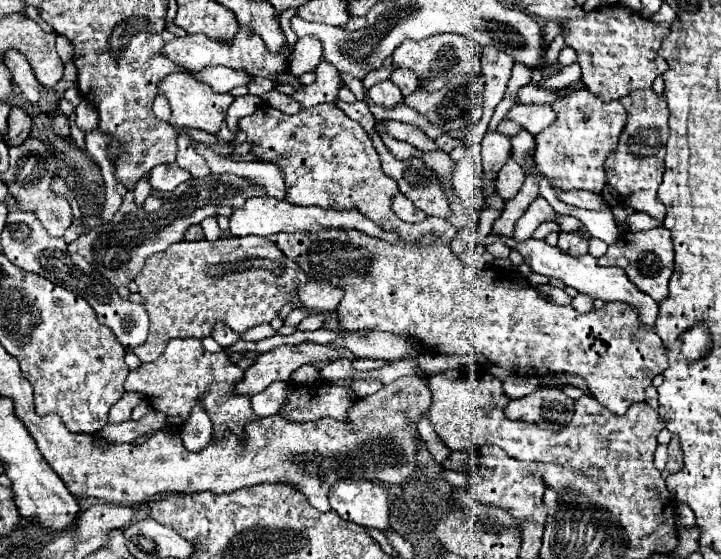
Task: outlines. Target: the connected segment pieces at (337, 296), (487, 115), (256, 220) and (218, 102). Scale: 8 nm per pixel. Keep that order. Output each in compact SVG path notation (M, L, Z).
M308 280L306 284L302 284L298 288L298 300L302 304L302 308L310 310L310 312L334 312L336 306L342 300L342 290L334 288L326 282L316 282L316 280Z
M486 46L482 52L482 74L484 74L484 116L482 120L474 126L474 130L470 132L470 136L474 136L474 140L482 140L482 136L486 134L488 122L494 114L494 108L498 106L498 102L504 98L504 92L508 88L508 80L510 80L510 72L512 72L512 58L504 52L500 52L494 46Z
M254 196L248 198L244 202L244 206L240 208L232 208L232 216L230 216L230 232L234 236L248 236L248 234L256 234L256 236L272 236L278 232L302 232L302 230L322 230L322 228L356 228L368 236L376 236L388 242L400 242L400 238L394 232L386 232L382 228L378 228L372 220L364 218L358 210L344 210L344 212L334 212L334 210L324 210L318 206L296 206L290 204L286 200L276 200L270 196Z
M172 72L168 74L160 84L158 84L158 94L164 96L170 102L172 108L172 118L170 122L174 126L186 126L186 128L198 128L210 134L216 134L224 140L234 140L234 134L226 126L226 110L232 104L234 96L232 94L218 94L214 92L206 82L196 80L188 72Z

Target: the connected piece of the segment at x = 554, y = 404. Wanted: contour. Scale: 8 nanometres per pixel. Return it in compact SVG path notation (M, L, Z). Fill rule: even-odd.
M538 388L536 392L510 400L504 408L504 416L510 420L522 420L538 428L564 428L574 414L574 400L558 388Z

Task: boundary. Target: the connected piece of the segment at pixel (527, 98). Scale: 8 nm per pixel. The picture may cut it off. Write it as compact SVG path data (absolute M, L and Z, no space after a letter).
M524 86L518 90L518 100L516 104L552 104L560 94L566 94L566 90L558 90L558 92L546 92L540 86Z

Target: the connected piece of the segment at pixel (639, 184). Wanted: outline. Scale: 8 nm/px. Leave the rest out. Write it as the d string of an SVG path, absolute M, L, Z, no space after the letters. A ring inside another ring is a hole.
M648 88L648 90L632 92L632 96L624 96L624 100L620 102L628 112L628 122L620 136L618 148L606 160L608 184L620 192L624 204L632 206L638 212L648 212L650 216L662 220L666 208L658 200L656 192L664 174L664 156L666 156L666 140L668 140L666 100L658 96L652 88Z

